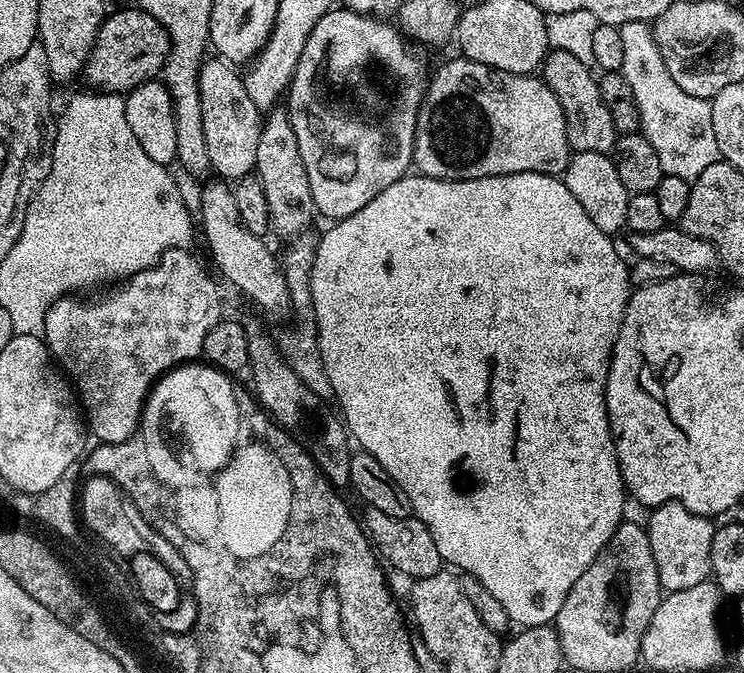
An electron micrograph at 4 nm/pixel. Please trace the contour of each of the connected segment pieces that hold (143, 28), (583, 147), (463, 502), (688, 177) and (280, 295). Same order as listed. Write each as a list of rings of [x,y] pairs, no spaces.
[[[129,6],[121,12],[105,15],[104,22],[100,26],[100,32],[92,43],[92,52],[82,69],[82,80],[92,90],[99,90],[104,94],[127,94],[136,88],[143,86],[148,81],[155,81],[163,73],[164,63],[170,54],[172,43],[166,34],[166,30],[153,16],[146,14],[141,8]]]
[[[555,50],[549,51],[544,57],[542,65],[542,79],[558,98],[566,118],[566,134],[568,147],[573,153],[577,152],[602,152],[600,146],[600,132],[602,132],[602,112],[606,106],[602,102],[600,85],[597,77],[592,77],[593,69],[587,64],[578,62],[574,54],[566,54]]]
[[[519,172],[499,176],[479,176],[477,180],[435,180],[429,176],[419,174],[405,174],[398,182],[386,186],[374,202],[362,206],[354,214],[350,214],[344,220],[335,221],[332,229],[323,237],[319,237],[316,245],[316,257],[312,267],[312,313],[316,315],[316,335],[320,346],[320,357],[324,363],[326,374],[330,378],[332,395],[338,401],[340,399],[340,412],[342,423],[350,433],[351,439],[356,440],[361,449],[370,453],[386,471],[406,490],[406,494],[412,503],[412,511],[415,519],[427,526],[434,542],[440,551],[441,561],[461,573],[478,578],[498,602],[502,602],[502,610],[506,610],[509,621],[513,625],[533,628],[543,624],[551,625],[556,619],[558,610],[562,610],[562,602],[566,602],[566,594],[586,574],[590,562],[598,558],[598,554],[610,542],[614,530],[622,522],[622,502],[626,498],[624,479],[620,473],[620,463],[616,457],[616,444],[612,440],[612,427],[608,421],[608,366],[612,363],[612,347],[620,333],[620,324],[624,320],[624,312],[620,308],[620,268],[626,263],[625,257],[611,244],[609,233],[598,230],[594,222],[590,222],[590,214],[582,210],[582,205],[574,194],[564,184],[563,179],[547,172]]]
[[[643,20],[630,21],[619,26],[622,38],[622,66],[620,72],[630,82],[630,90],[634,90],[634,102],[638,102],[640,111],[640,126],[642,135],[658,150],[658,162],[662,162],[662,170],[665,176],[682,178],[686,181],[694,181],[706,166],[717,163],[721,159],[718,150],[718,138],[714,138],[714,118],[712,117],[712,105],[705,97],[686,94],[670,78],[670,70],[666,70],[666,62],[662,62],[662,54],[656,43],[652,41],[651,27]]]
[[[216,182],[216,183],[220,184],[208,184],[200,192],[200,216],[198,212],[198,228],[199,231],[200,228],[202,231],[204,231],[204,240],[206,243],[208,243],[208,252],[210,255],[212,255],[212,260],[214,263],[216,263],[217,270],[220,271],[221,274],[224,275],[225,278],[228,279],[229,282],[232,283],[233,286],[236,287],[237,290],[240,291],[242,295],[249,296],[249,298],[252,299],[253,302],[256,303],[257,306],[260,307],[262,311],[269,312],[270,315],[276,316],[279,314],[280,311],[283,310],[283,308],[287,309],[290,304],[290,301],[288,299],[288,287],[286,286],[286,278],[284,277],[281,265],[278,263],[277,253],[275,256],[275,254],[272,253],[270,249],[268,249],[268,244],[266,241],[264,241],[264,238],[261,238],[259,235],[257,235],[257,233],[253,231],[253,229],[249,227],[249,225],[248,225],[249,229],[247,228],[246,225],[244,225],[244,220],[242,217],[240,217],[240,204],[238,201],[236,201],[235,194],[232,193],[230,189],[228,189],[231,187],[229,187],[229,185],[224,182]]]

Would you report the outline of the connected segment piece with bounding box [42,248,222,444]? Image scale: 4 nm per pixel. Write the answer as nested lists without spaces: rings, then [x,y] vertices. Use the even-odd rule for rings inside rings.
[[[171,248],[169,252],[163,252],[151,268],[117,283],[113,287],[117,288],[97,304],[76,300],[80,298],[65,298],[56,301],[46,314],[42,339],[70,377],[87,427],[101,444],[120,444],[131,438],[153,385],[169,370],[195,361],[195,356],[203,353],[206,334],[222,319],[220,292],[208,277],[207,270],[190,253],[185,248]]]

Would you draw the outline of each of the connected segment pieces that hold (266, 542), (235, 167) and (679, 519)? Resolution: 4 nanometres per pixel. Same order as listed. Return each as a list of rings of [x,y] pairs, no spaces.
[[[260,442],[259,444],[243,444],[241,443],[233,451],[232,457],[228,459],[223,471],[220,472],[216,479],[216,490],[220,494],[223,505],[225,546],[229,552],[246,557],[247,554],[256,556],[266,550],[270,550],[270,546],[276,541],[276,535],[282,525],[282,506],[280,510],[280,500],[282,505],[288,506],[291,502],[292,490],[285,466],[271,449]]]
[[[223,58],[205,59],[200,67],[200,97],[202,98],[202,134],[206,134],[206,150],[210,154],[211,171],[225,181],[240,180],[247,172],[251,173],[256,166],[258,138],[262,127],[261,109],[254,106],[250,94],[246,94],[246,86],[241,69],[231,60]]]
[[[660,504],[652,509],[652,517],[646,529],[650,538],[650,550],[654,554],[654,566],[658,570],[660,587],[665,593],[690,590],[690,586],[705,583],[711,577],[710,542],[714,542],[717,525],[707,516],[699,516],[686,506]]]

